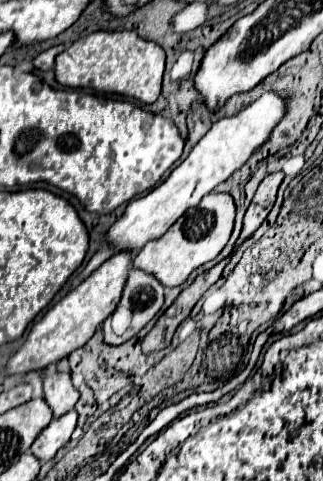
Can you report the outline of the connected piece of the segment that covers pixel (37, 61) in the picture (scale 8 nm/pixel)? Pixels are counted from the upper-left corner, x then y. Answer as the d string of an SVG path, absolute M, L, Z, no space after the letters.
M62 44L62 46L54 46L54 48L48 48L48 50L40 52L40 54L32 60L34 68L38 68L38 70L52 70L52 68L54 68L54 58L56 58L56 54L60 54L64 48L66 48L66 46Z

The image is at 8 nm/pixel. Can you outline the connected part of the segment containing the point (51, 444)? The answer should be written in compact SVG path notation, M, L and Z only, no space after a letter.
M76 410L66 412L62 418L52 418L52 422L38 434L38 438L32 444L32 454L36 458L46 456L46 460L54 458L60 448L64 448L76 428L78 414Z

